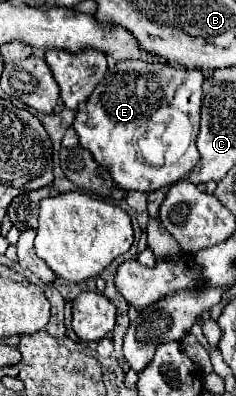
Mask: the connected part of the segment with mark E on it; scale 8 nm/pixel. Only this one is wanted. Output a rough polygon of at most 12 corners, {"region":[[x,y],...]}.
{"region":[[117,61],[73,129],[115,185],[197,163],[205,77]]}

